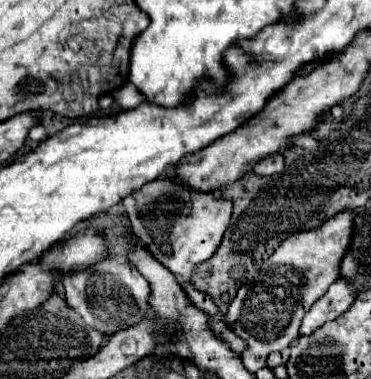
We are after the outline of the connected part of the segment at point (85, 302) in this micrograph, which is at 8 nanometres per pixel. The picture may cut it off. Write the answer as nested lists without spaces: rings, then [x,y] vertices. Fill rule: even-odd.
[[[109,255],[109,259],[103,259],[101,263],[95,263],[85,271],[63,273],[63,287],[69,307],[73,307],[87,325],[105,335],[113,335],[115,331],[121,331],[125,327],[133,327],[143,319],[145,311],[149,311],[149,283],[129,263],[127,257]]]

